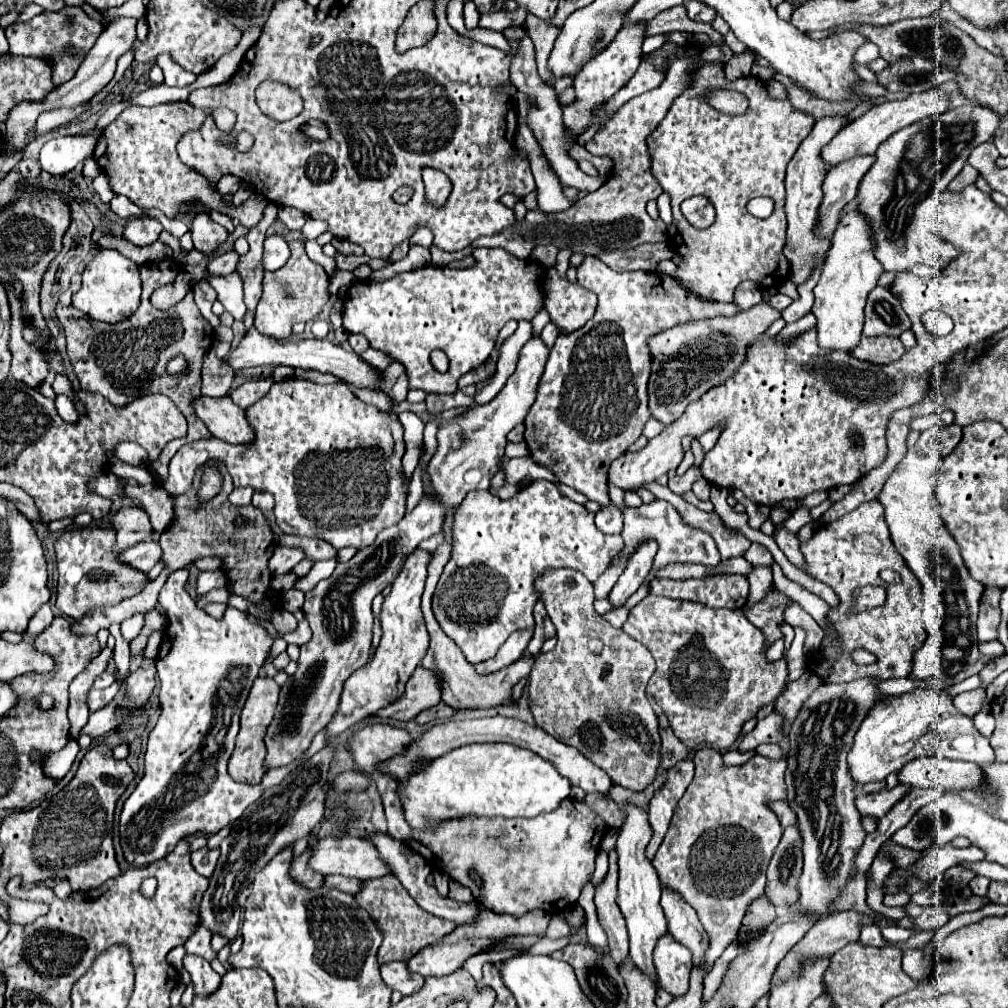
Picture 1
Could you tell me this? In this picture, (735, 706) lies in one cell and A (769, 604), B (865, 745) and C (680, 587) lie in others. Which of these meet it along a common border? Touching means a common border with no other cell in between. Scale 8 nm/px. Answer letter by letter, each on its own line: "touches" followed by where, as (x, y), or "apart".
A: touches (756, 626)
B: apart
C: touches (694, 602)

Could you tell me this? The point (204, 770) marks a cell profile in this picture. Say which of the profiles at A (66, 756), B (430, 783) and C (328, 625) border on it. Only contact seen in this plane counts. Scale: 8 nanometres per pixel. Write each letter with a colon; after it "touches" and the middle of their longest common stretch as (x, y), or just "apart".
A: apart
B: apart
C: touches (300, 756)

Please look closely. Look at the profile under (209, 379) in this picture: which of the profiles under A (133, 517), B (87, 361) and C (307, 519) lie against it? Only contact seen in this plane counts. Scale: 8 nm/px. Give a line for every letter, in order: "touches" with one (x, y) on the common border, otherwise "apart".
A: apart
B: touches (200, 371)
C: apart

